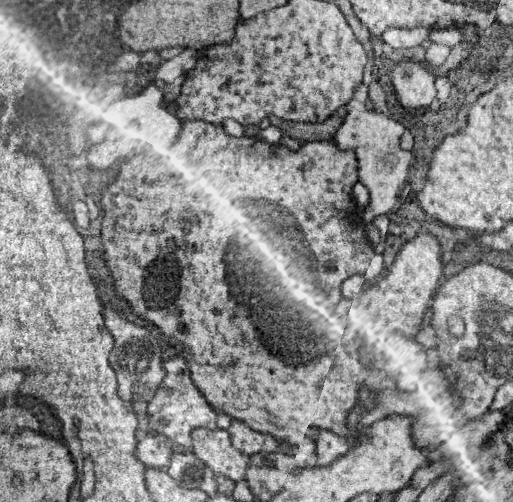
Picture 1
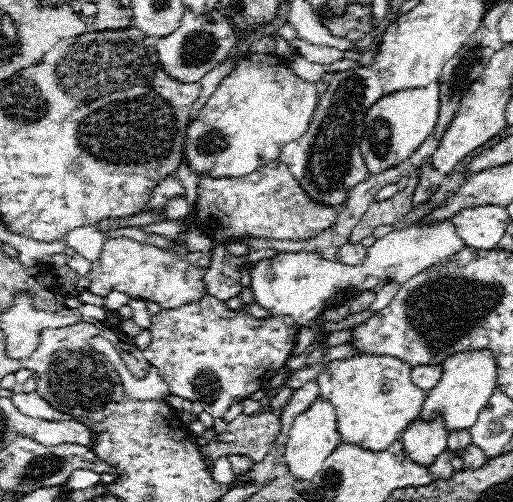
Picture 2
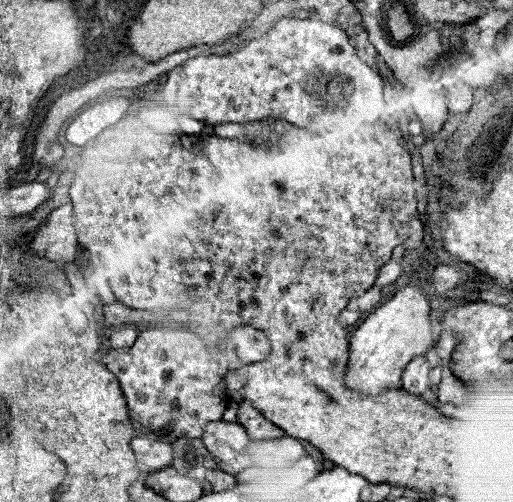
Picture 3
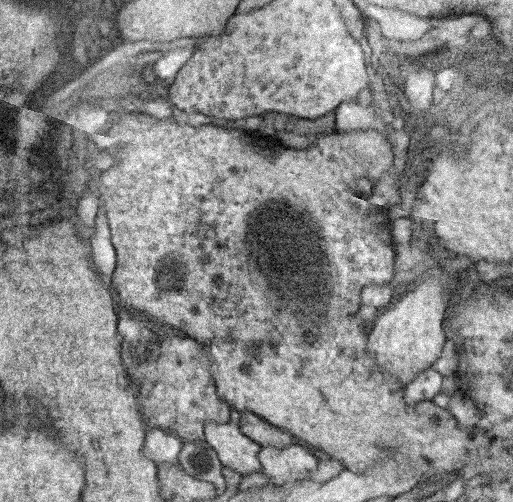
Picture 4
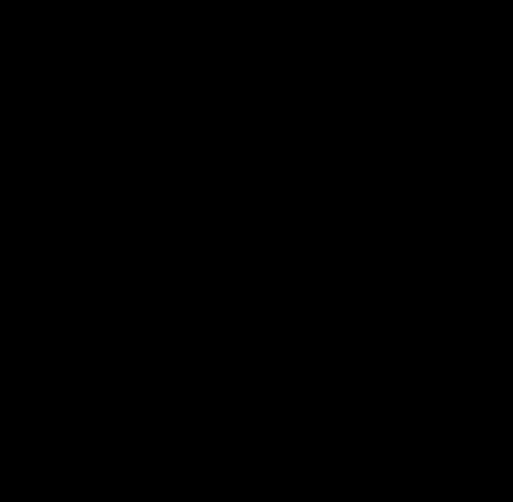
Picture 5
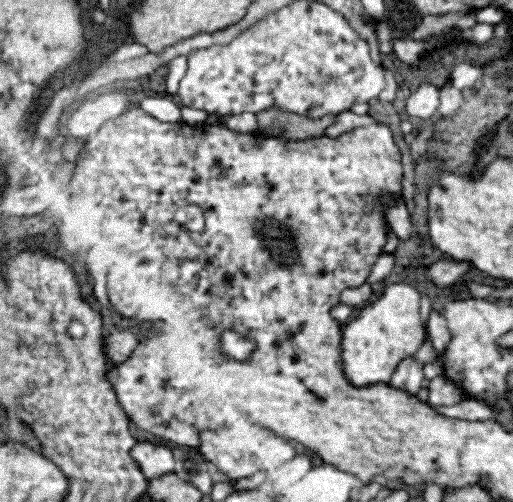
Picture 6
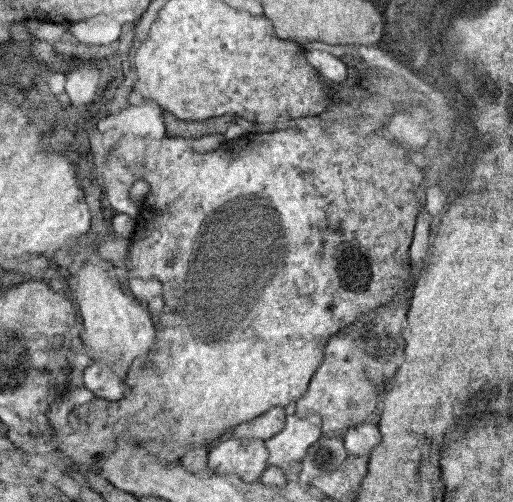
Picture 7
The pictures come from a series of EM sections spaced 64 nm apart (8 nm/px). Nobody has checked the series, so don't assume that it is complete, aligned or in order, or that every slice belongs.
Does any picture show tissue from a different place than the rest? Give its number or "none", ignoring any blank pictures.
2

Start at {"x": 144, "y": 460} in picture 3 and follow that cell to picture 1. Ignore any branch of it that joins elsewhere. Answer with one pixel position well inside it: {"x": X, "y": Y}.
{"x": 151, "y": 451}

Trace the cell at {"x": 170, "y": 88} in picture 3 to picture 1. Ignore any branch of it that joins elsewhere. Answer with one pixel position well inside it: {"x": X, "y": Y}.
{"x": 173, "y": 69}

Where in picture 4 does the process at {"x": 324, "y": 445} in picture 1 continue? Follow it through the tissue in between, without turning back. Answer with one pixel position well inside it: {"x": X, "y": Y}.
{"x": 330, "y": 469}

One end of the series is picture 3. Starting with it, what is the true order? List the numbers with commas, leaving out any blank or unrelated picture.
3, 6, 4, 7, 1

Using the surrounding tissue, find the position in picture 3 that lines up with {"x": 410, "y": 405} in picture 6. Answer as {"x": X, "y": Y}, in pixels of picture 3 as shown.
{"x": 420, "y": 406}

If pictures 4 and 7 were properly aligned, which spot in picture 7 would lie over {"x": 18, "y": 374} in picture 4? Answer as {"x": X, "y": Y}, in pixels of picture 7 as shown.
{"x": 506, "y": 370}

